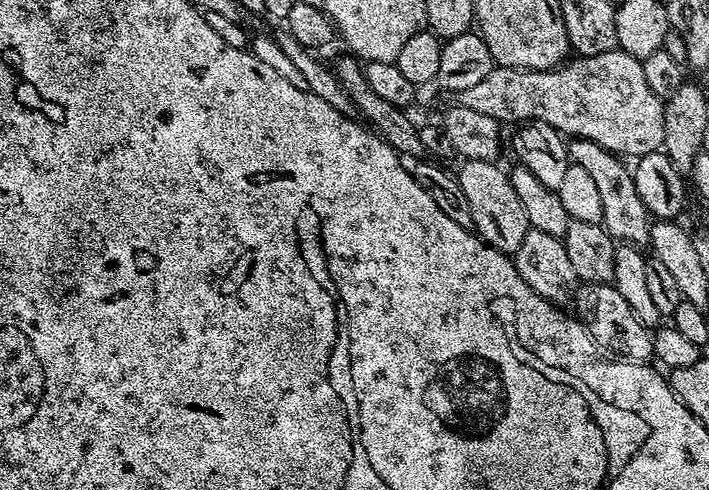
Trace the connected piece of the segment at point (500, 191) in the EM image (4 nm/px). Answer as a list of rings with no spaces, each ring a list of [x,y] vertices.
[[[464,160],[461,165],[458,179],[462,194],[466,194],[466,203],[470,205],[470,218],[476,235],[502,253],[516,253],[529,227],[526,206],[522,206],[518,193],[514,191],[508,172],[500,169],[499,163],[490,160]]]

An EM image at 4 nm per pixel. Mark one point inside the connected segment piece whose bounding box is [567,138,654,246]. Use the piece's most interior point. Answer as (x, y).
(624, 215)

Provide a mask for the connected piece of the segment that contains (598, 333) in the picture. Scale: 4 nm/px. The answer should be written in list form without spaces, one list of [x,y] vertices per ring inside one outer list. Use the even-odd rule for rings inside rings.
[[[581,283],[574,297],[574,315],[591,334],[596,347],[605,353],[633,364],[646,364],[653,359],[653,333],[642,322],[638,322],[638,318],[634,318],[634,310],[630,310],[626,298],[618,294],[615,284]]]

